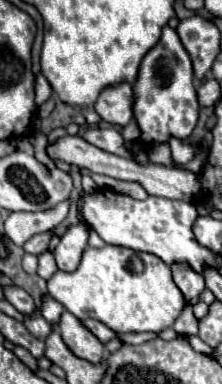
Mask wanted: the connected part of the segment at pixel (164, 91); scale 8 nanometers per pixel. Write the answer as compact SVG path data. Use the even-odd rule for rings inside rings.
M169 25L163 27L159 43L149 49L141 61L137 79L133 83L133 119L141 131L137 141L143 147L165 143L171 137L185 141L191 137L197 125L199 101L193 85L193 65L177 31Z

